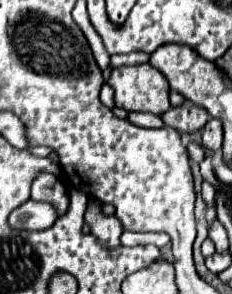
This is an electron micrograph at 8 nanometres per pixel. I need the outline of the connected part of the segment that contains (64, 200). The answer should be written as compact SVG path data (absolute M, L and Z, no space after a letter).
M56 175L36 177L32 183L32 199L54 203L58 215L64 215L64 209L68 209L68 191Z

